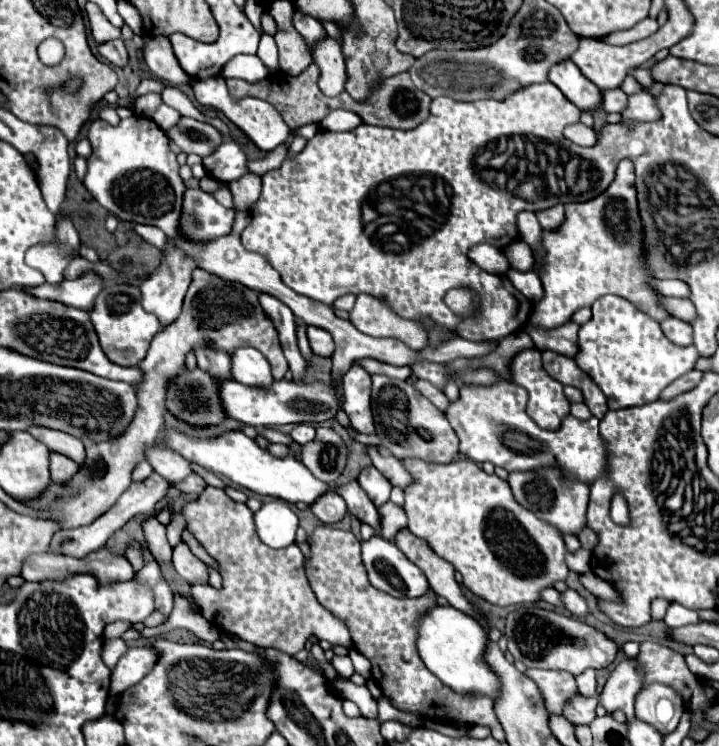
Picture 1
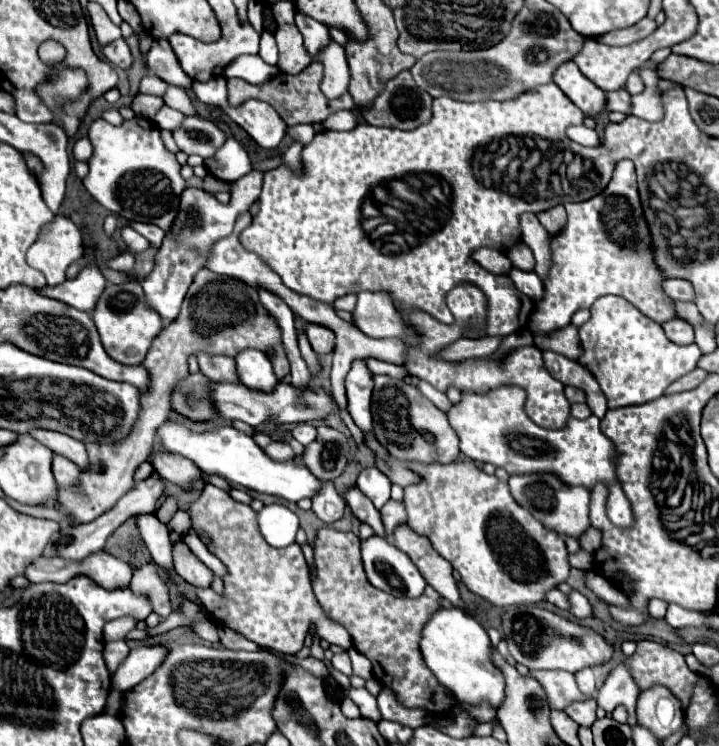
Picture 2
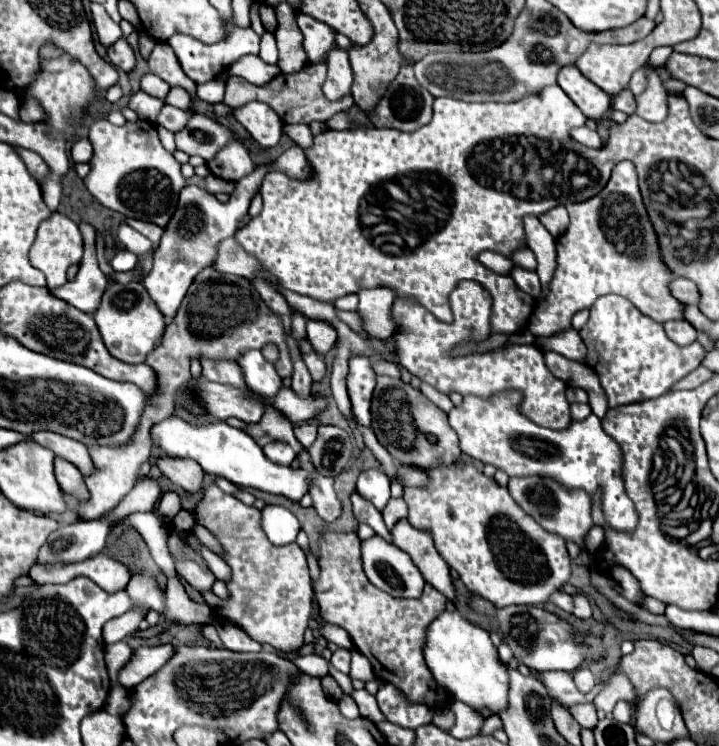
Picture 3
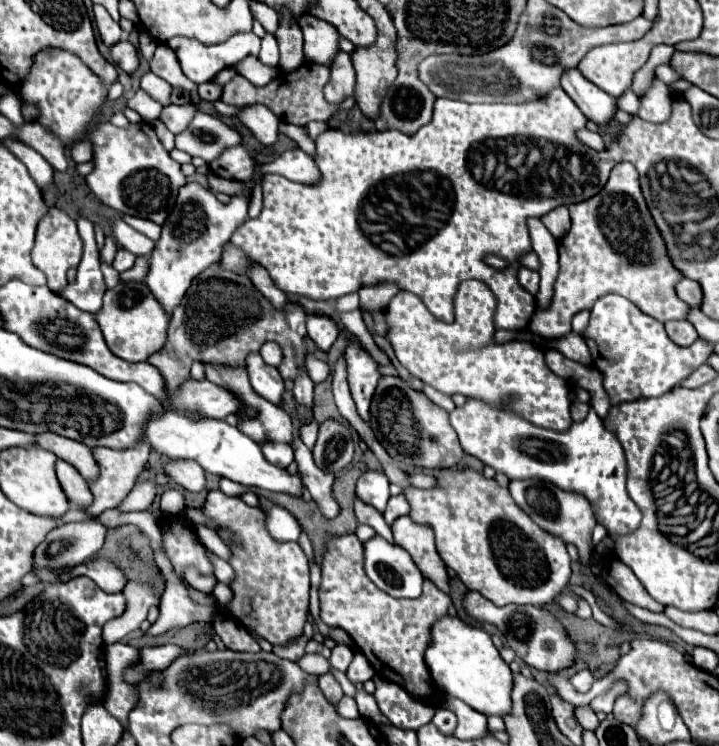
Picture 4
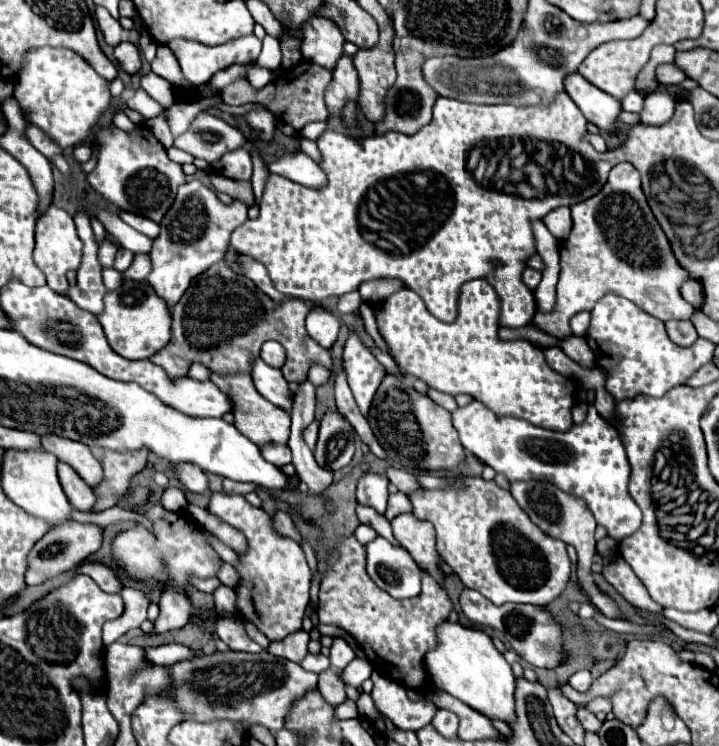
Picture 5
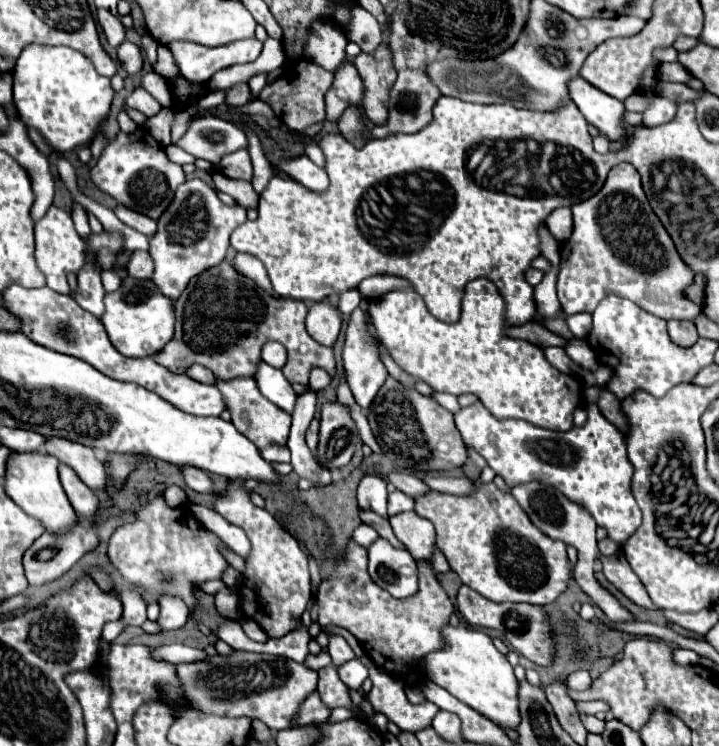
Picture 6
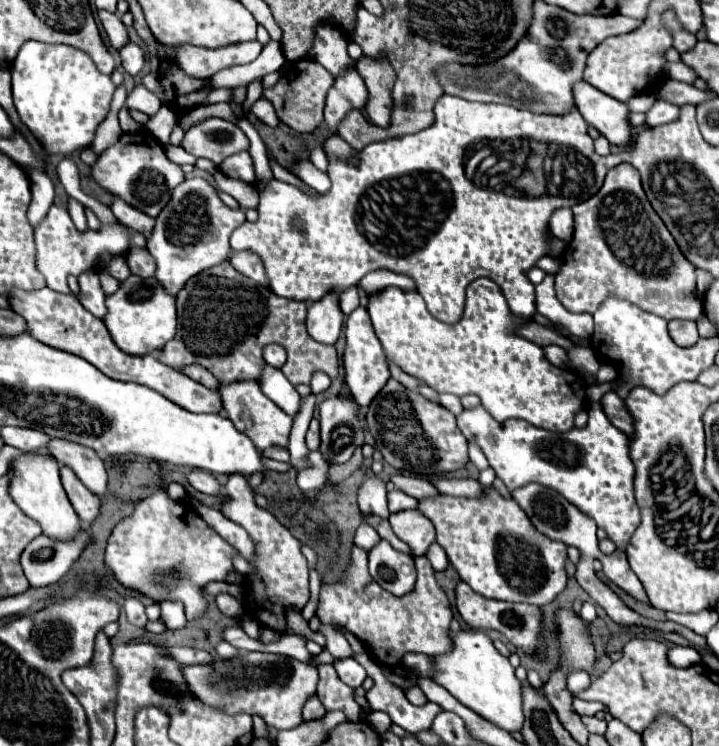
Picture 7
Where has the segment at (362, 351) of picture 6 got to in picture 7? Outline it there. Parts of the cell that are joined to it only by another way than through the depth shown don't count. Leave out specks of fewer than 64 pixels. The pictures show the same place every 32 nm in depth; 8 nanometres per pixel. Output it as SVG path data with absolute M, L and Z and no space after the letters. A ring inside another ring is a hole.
M356 308L348 320L346 320L346 350L344 350L344 370L346 370L346 384L350 388L350 394L354 400L358 400L362 406L368 406L372 398L382 390L382 386L390 378L386 354L382 350L382 344L372 328L370 316L366 308Z

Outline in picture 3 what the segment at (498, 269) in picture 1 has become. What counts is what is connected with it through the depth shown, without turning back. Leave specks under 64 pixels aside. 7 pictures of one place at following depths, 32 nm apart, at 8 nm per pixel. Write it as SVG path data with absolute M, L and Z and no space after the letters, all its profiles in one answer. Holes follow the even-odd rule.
M490 251L480 254L480 260L484 262L484 266L490 268L490 270L494 270L498 274L509 273L514 265L511 259Z

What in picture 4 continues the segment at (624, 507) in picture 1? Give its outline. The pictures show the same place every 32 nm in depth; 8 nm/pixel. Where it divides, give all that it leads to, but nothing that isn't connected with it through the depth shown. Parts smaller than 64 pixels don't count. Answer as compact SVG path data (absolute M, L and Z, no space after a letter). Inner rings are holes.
M470 398L462 408L450 412L450 424L458 432L464 452L476 456L496 472L506 474L510 480L538 478L554 482L566 492L582 494L610 536L624 536L640 526L642 514L626 492L624 450L592 408L582 422L574 422L566 432L554 432Z

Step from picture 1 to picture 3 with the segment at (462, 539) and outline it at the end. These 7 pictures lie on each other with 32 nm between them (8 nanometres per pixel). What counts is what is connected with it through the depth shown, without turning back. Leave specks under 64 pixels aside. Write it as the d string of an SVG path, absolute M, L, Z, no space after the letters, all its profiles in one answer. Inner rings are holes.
M470 464L436 466L428 470L430 486L404 488L408 520L430 530L438 554L458 572L466 588L494 606L544 604L570 578L566 542L546 532L510 496L506 486L486 478Z

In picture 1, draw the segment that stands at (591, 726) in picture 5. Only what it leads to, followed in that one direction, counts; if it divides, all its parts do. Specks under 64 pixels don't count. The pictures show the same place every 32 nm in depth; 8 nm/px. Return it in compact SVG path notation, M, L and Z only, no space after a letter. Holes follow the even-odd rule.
M578 696L564 706L564 716L574 724L590 724L596 718L596 706L598 706L596 698Z

